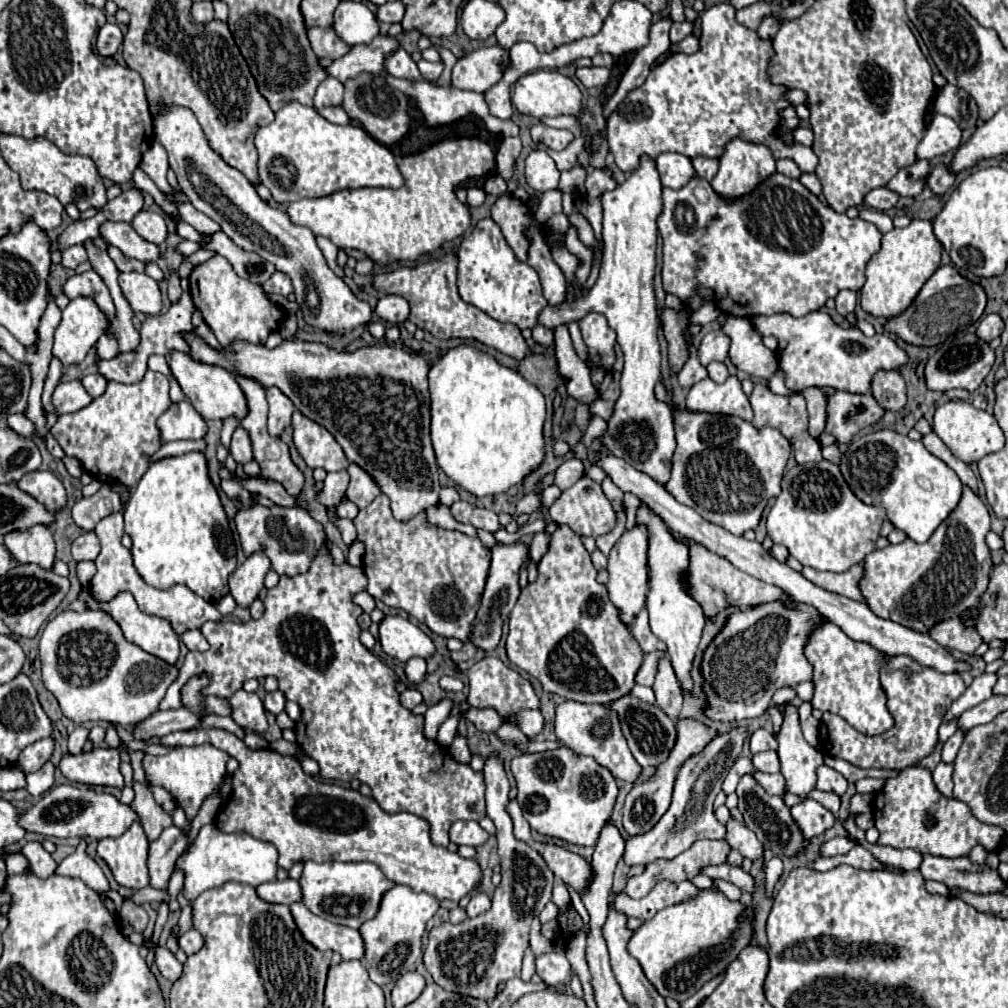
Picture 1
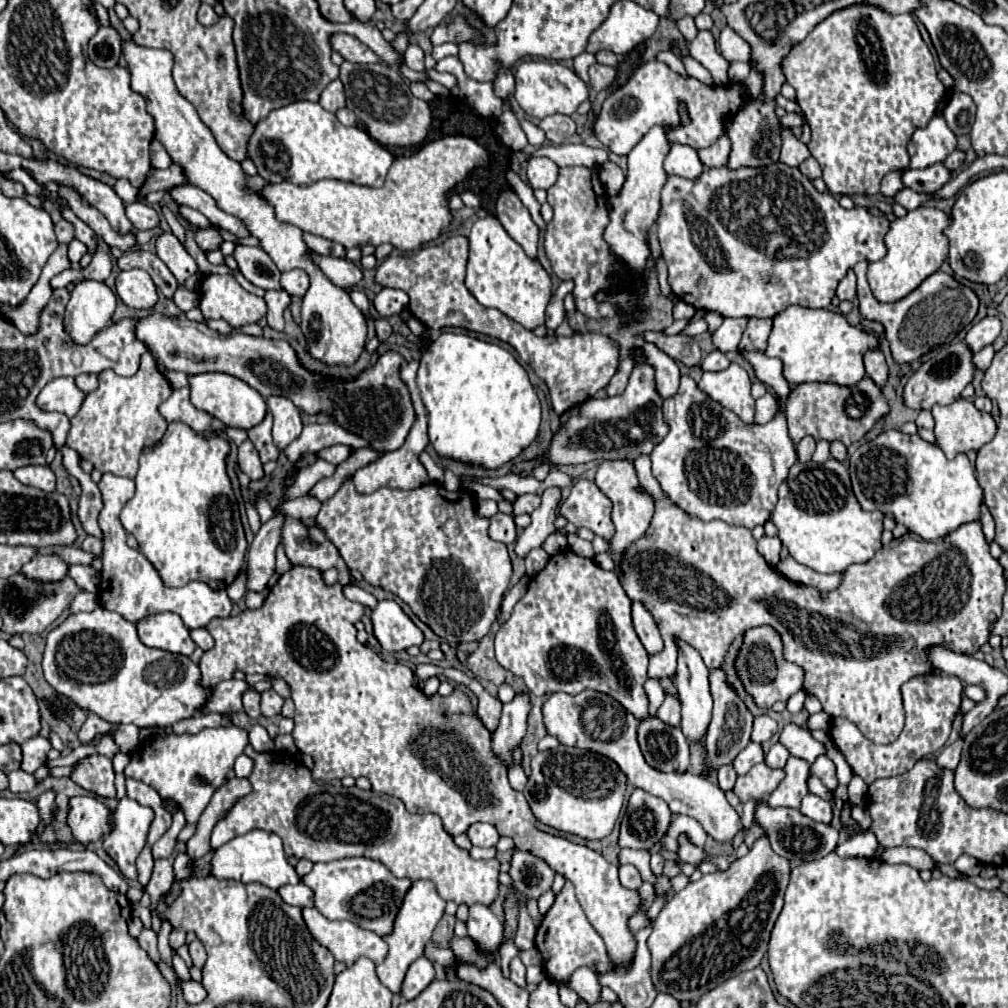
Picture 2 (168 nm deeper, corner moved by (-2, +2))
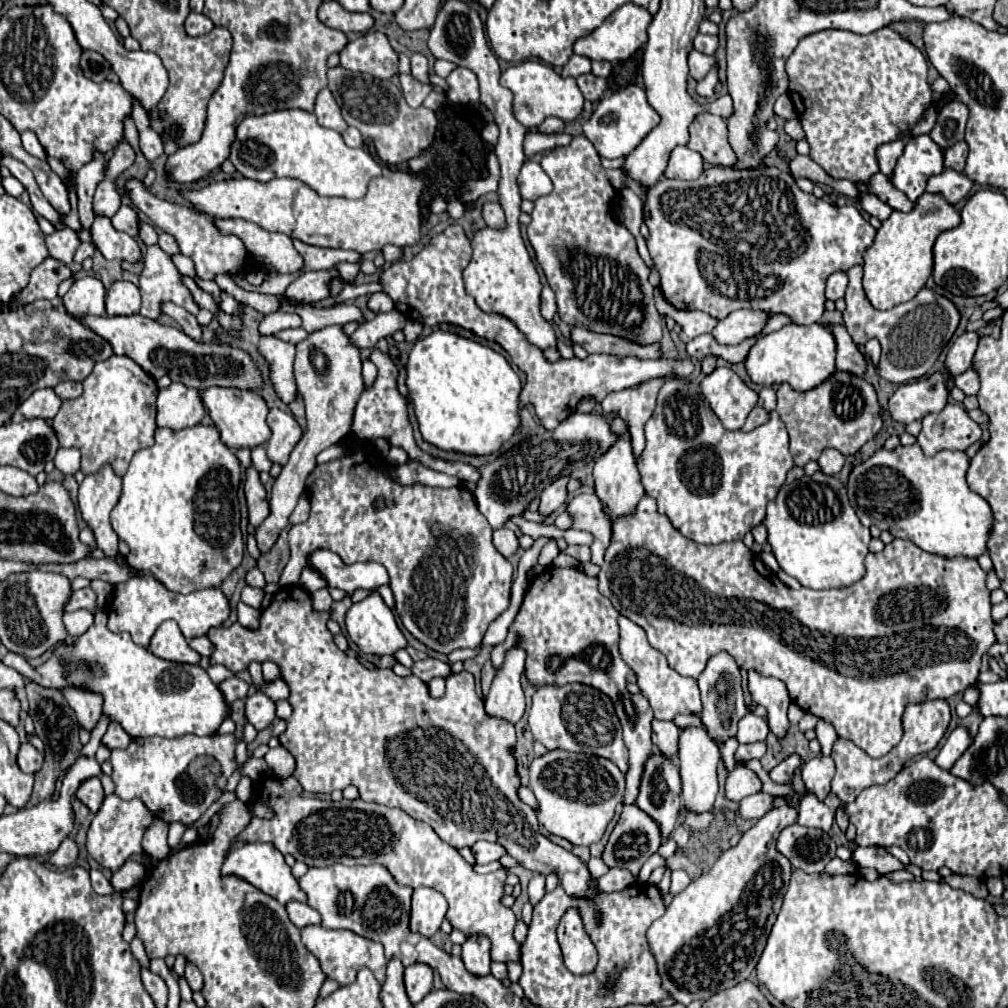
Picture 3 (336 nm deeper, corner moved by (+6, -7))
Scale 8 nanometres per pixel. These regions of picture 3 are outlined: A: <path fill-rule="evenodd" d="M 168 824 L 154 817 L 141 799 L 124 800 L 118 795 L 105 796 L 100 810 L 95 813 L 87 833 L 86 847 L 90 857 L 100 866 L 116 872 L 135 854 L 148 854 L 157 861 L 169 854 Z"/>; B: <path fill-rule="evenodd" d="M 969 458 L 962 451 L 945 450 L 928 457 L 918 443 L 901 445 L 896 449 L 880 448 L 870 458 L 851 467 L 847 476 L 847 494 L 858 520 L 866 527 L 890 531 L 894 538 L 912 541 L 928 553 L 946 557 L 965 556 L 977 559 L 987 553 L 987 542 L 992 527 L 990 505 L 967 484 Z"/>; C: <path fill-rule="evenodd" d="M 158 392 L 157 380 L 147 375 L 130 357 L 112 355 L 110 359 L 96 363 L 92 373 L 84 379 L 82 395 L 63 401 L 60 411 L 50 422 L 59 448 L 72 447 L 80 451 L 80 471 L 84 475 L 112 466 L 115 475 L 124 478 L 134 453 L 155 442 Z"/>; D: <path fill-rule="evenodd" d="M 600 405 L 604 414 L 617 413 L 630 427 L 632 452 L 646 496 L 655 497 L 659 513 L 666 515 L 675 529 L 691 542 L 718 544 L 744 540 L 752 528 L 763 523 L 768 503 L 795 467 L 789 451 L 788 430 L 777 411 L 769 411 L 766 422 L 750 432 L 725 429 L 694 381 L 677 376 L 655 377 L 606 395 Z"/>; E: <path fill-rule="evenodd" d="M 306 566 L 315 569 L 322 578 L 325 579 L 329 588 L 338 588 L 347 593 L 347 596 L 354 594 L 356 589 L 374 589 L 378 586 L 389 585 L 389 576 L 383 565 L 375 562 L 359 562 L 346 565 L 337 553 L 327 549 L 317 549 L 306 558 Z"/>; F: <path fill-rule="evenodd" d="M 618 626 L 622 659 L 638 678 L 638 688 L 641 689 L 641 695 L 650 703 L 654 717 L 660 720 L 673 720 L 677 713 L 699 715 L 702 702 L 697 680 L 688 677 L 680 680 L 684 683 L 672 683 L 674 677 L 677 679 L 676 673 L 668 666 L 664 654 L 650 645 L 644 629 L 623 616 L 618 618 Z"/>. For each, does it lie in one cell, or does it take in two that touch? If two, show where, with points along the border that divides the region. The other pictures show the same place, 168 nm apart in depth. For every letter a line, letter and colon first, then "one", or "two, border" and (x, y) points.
A: two, border (154, 817), (142, 835), (140, 844), (143, 853)
B: one
C: one
D: two, border (667, 378), (657, 393), (655, 407), (644, 425), (644, 448), (637, 460)
E: one
F: one

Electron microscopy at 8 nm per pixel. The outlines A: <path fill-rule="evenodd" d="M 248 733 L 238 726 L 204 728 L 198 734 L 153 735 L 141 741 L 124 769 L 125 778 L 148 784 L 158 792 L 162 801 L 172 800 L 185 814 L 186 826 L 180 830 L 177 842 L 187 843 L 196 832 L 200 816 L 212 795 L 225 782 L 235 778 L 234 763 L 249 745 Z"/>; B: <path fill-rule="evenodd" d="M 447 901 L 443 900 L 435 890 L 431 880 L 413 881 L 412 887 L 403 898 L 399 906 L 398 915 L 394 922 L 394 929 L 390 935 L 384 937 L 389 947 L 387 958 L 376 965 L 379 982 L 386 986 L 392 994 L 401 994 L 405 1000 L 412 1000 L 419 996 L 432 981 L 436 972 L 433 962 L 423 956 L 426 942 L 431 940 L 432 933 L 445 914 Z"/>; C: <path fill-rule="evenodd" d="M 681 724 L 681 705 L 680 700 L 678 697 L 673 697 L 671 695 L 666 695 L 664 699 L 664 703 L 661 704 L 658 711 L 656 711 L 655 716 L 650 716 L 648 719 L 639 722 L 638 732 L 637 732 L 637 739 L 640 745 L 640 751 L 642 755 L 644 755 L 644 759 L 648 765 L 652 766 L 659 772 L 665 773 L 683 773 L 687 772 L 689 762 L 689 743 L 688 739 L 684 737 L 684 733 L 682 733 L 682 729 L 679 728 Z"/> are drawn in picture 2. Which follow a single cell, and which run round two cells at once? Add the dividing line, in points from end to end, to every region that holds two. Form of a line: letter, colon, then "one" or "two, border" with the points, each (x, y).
A: one
B: two, border (422, 955), (407, 968), (401, 985), (401, 993)
C: two, border (654, 716), (668, 725), (678, 727)

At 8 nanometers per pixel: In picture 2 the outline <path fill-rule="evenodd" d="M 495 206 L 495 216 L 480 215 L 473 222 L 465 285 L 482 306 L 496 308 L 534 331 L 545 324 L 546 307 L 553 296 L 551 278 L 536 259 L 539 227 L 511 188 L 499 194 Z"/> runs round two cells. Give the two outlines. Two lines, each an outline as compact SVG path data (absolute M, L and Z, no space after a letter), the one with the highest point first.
M513 189L502 191L495 205L495 217L504 226L508 235L518 242L529 258L537 258L539 227L532 220L530 211Z
M480 215L471 229L468 236L466 288L482 306L500 310L527 330L534 331L544 325L546 307L553 292L551 278L542 264L526 255L522 246L508 235L494 215Z

